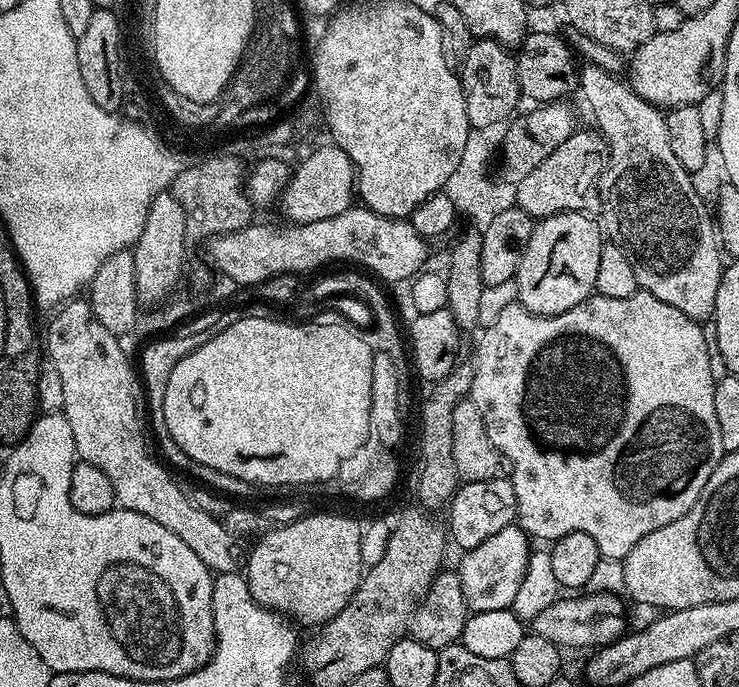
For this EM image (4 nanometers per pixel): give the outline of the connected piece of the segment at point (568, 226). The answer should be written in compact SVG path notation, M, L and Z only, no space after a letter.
M559 212L543 217L533 227L514 281L515 299L526 311L535 316L557 316L595 293L598 254L606 240L601 225L592 219L587 212Z

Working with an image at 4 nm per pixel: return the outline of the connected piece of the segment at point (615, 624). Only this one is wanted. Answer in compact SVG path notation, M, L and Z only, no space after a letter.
M593 591L592 596L580 597L580 594L568 594L554 602L538 618L530 621L533 633L542 638L550 638L550 642L560 645L561 649L588 648L611 644L613 640L625 635L624 628L624 604L616 594Z

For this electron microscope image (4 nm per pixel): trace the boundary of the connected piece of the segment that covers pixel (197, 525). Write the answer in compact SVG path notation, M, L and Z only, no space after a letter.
M73 298L61 304L59 308L51 313L52 321L48 324L48 356L47 359L58 370L58 378L62 378L62 402L66 422L70 422L70 434L74 438L76 456L83 463L90 466L98 466L106 478L114 486L117 505L128 508L138 514L146 514L158 526L166 526L170 534L178 534L198 558L202 558L208 571L213 574L222 572L240 572L242 568L242 548L240 552L241 537L230 534L223 525L222 519L194 506L189 502L185 489L176 485L176 480L171 476L173 473L148 449L144 441L146 428L140 425L142 420L142 380L137 369L128 361L124 353L121 337L110 334L98 318L94 318L94 310L88 304L87 299Z

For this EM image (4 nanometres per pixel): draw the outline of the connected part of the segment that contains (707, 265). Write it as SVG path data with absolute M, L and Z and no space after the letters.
M585 63L578 72L578 92L584 95L592 107L595 127L608 142L608 163L600 179L599 215L604 215L602 228L607 239L618 245L634 266L634 278L638 278L643 291L662 298L674 310L682 310L690 319L704 322L714 310L714 298L718 298L718 282L722 271L720 256L722 245L713 216L704 205L698 189L692 185L693 177L684 169L682 162L674 158L670 150L670 138L666 135L665 113L656 105L646 102L619 75Z

